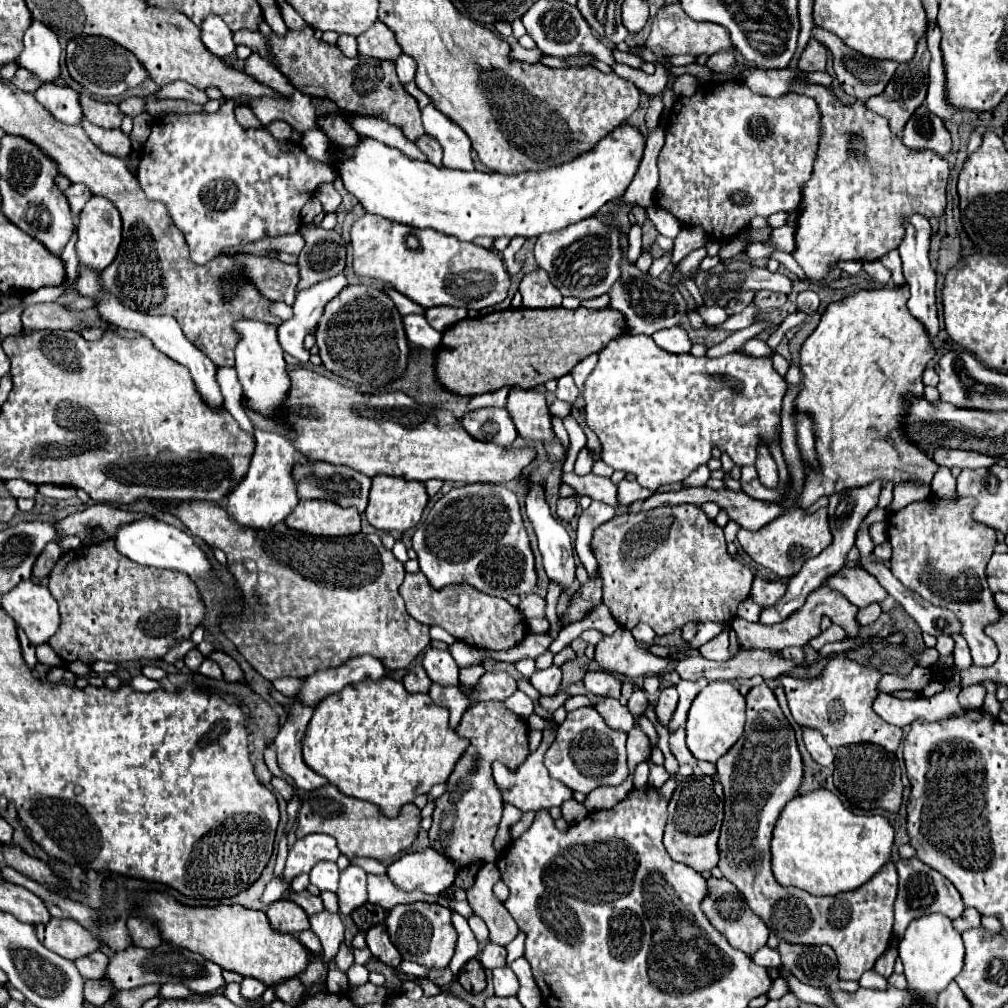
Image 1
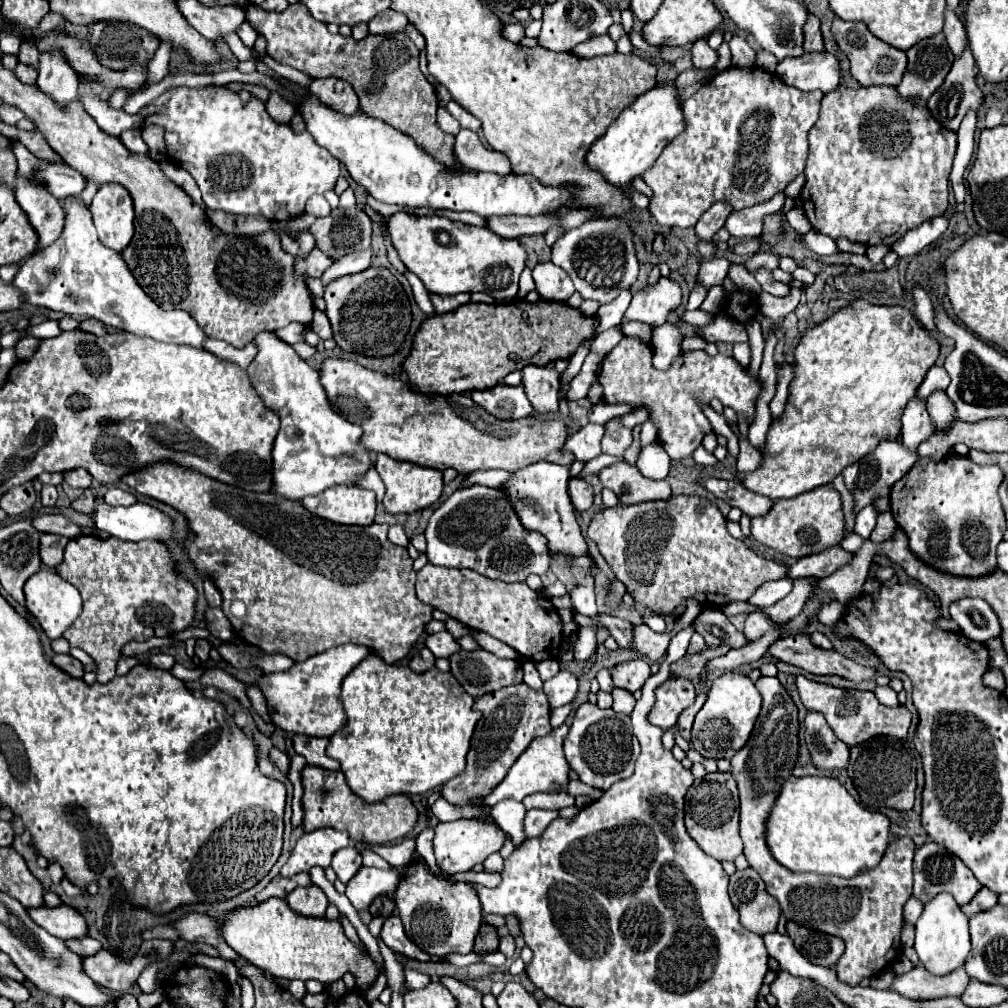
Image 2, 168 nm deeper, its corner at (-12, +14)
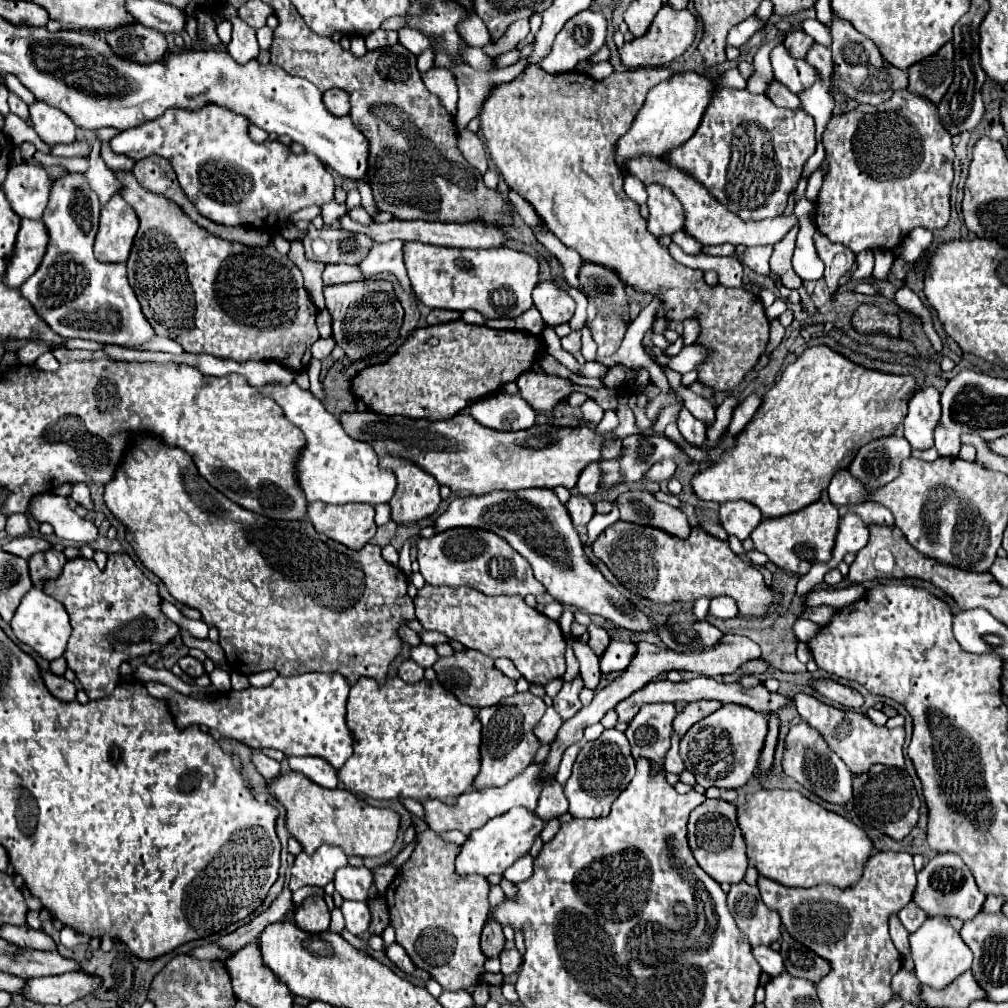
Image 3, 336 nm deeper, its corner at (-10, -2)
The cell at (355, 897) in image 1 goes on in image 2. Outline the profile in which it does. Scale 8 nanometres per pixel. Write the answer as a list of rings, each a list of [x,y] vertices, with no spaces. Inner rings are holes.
[[[362,866],[354,874],[354,878],[346,884],[346,896],[350,898],[356,910],[362,910],[368,908],[376,896],[384,892],[394,892],[396,886],[398,886],[398,876],[394,872]]]

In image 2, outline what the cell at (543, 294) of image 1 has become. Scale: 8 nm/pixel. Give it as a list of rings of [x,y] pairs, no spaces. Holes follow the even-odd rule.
[[[554,262],[536,264],[536,268],[532,270],[532,276],[542,300],[566,302],[574,294],[574,284],[570,276],[562,268],[558,268]]]

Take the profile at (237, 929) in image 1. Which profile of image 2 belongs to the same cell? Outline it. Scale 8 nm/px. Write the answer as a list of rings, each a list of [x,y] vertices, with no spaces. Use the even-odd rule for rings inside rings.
[[[270,898],[256,906],[240,906],[224,914],[222,924],[218,924],[222,940],[234,948],[242,958],[250,960],[256,968],[264,970],[274,978],[286,980],[320,980],[324,986],[342,978],[344,972],[352,972],[356,986],[366,990],[378,976],[368,954],[362,954],[342,932],[338,920],[308,918],[300,916],[282,898]]]

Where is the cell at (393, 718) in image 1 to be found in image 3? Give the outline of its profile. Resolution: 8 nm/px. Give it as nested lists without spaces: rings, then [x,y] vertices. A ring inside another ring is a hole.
[[[362,678],[358,680],[352,688],[350,688],[350,696],[348,696],[348,714],[346,714],[346,726],[350,728],[350,734],[354,738],[354,754],[350,756],[350,760],[346,760],[346,764],[340,768],[338,778],[342,782],[342,786],[354,794],[366,794],[370,798],[376,800],[398,800],[398,798],[412,798],[412,800],[442,800],[444,804],[454,804],[458,800],[460,794],[464,794],[466,790],[470,790],[474,776],[480,772],[480,744],[482,744],[482,724],[474,712],[474,708],[462,704],[456,700],[456,696],[452,692],[446,692],[446,688],[442,688],[438,684],[438,680],[420,680],[420,682],[404,682],[400,678],[390,678],[386,680],[386,686],[378,686],[374,680],[370,678]]]

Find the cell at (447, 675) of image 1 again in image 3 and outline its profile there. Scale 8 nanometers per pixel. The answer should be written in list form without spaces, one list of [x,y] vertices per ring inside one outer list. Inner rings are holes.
[[[418,644],[410,650],[410,658],[414,658],[414,662],[422,668],[430,668],[434,664],[434,660],[438,660],[438,654],[434,650],[434,646],[428,644]]]

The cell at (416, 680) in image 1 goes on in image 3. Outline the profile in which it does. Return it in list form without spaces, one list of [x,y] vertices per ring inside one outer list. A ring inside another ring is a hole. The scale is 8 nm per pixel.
[[[406,660],[398,668],[398,676],[406,682],[418,682],[418,680],[424,678],[424,670],[418,664],[414,664],[414,660]]]

